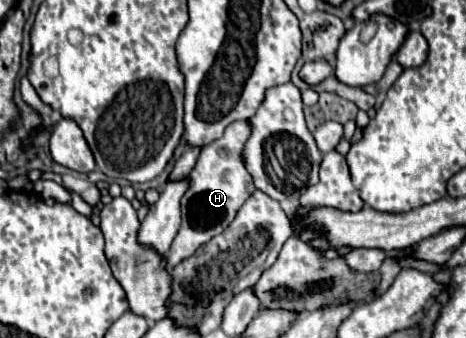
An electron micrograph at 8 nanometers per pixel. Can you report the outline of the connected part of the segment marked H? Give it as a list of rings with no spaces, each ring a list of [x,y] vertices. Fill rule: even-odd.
[[[234,121],[226,127],[224,135],[210,145],[202,147],[202,153],[192,169],[192,187],[182,197],[182,227],[170,247],[168,265],[176,267],[180,261],[192,257],[200,245],[220,235],[236,217],[244,201],[256,191],[252,175],[244,165],[244,141],[248,141],[248,121]]]

